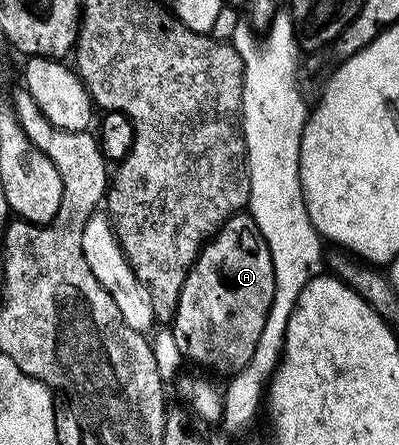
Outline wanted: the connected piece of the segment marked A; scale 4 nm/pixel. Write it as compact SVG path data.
M251 213L230 216L200 247L182 284L178 308L170 323L177 352L216 374L242 372L258 348L275 291L274 260L262 228Z

